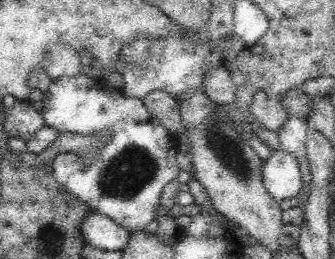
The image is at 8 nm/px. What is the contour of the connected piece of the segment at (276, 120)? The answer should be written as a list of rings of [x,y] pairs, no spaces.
[[[259,90],[254,94],[249,109],[263,128],[276,133],[289,119],[289,114],[283,109],[282,103],[265,91]]]

